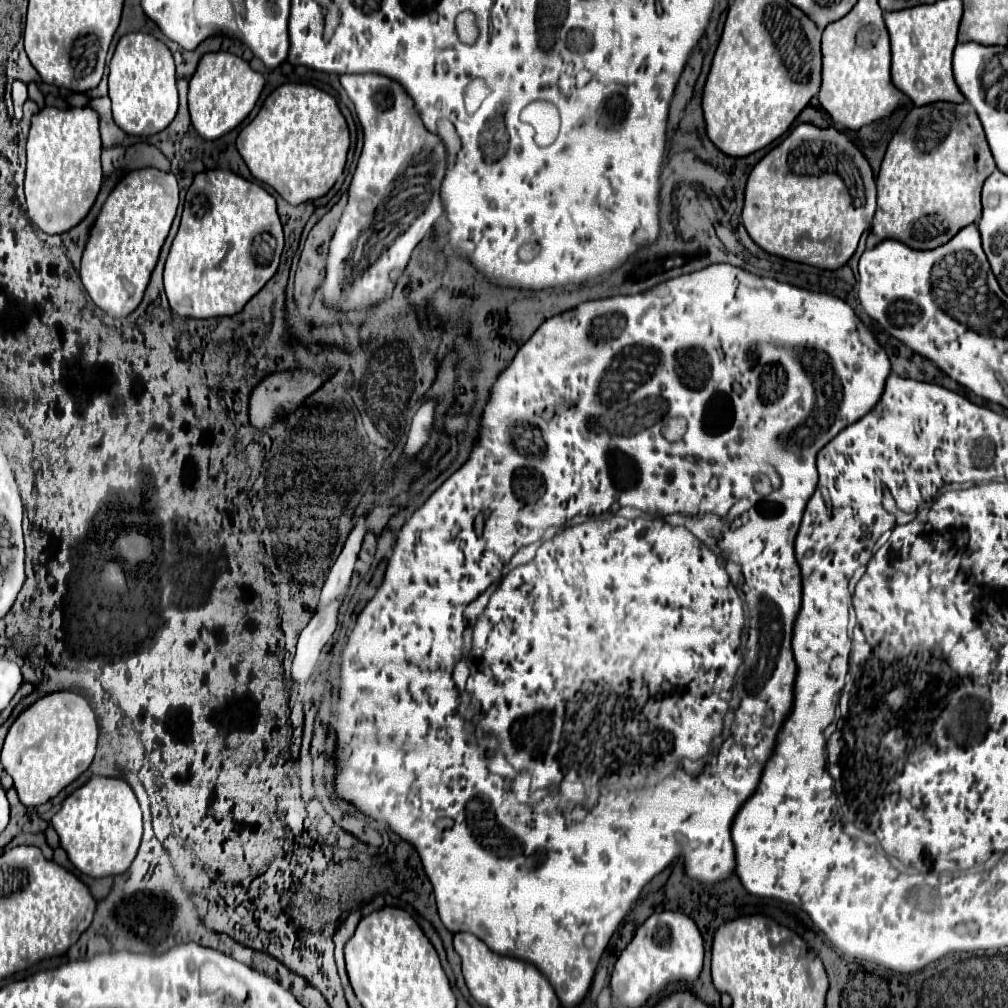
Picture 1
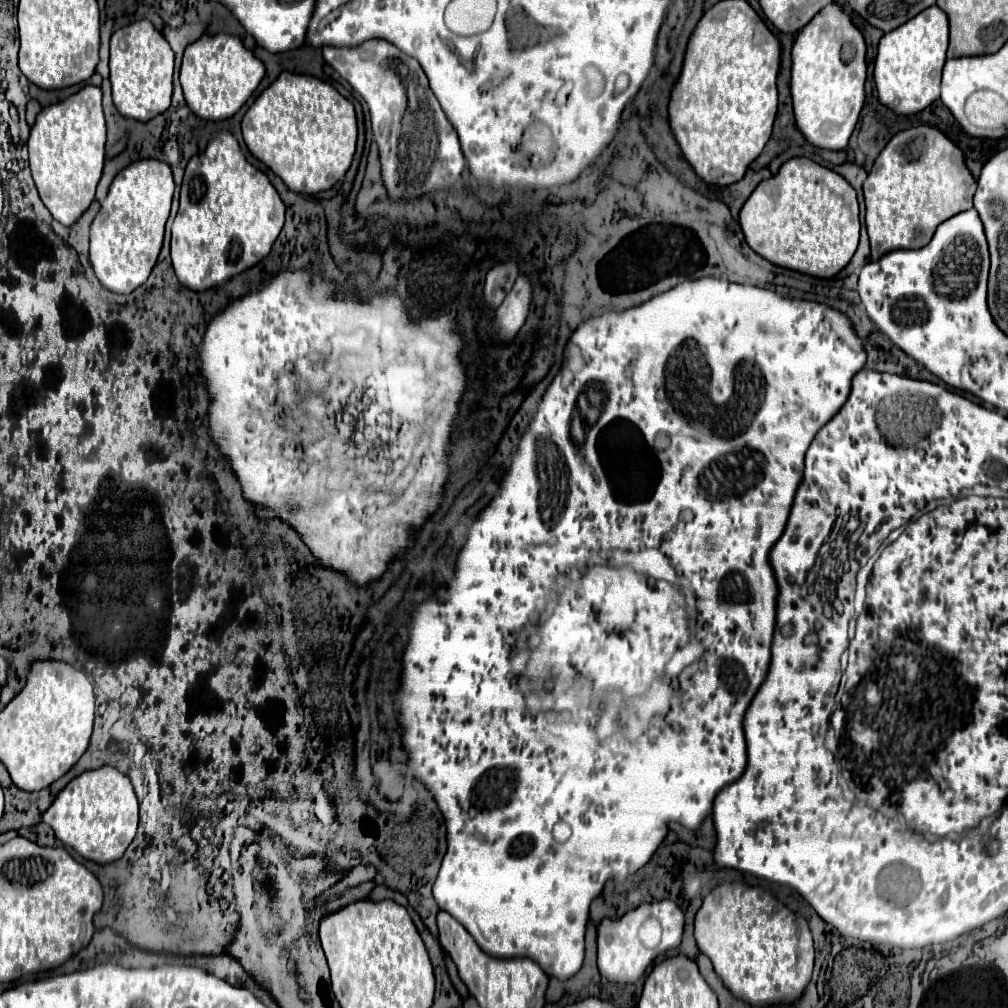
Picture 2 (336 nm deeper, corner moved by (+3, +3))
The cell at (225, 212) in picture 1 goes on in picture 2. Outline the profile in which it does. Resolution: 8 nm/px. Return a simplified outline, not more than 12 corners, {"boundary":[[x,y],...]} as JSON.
{"boundary":[[230,133],[192,157],[172,267],[192,291],[272,251],[284,203]]}

